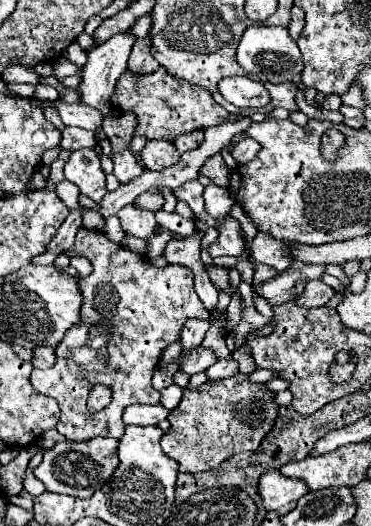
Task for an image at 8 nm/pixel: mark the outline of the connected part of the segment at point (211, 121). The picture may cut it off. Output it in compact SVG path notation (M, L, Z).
M163 66L153 74L145 74L145 76L137 76L137 72L125 70L123 76L119 76L119 82L111 96L111 104L121 114L129 114L129 112L135 114L137 136L153 136L163 140L175 140L181 134L215 126L231 118L231 114L223 106L219 106L207 90L187 84L183 80L175 80L175 76L165 72Z

